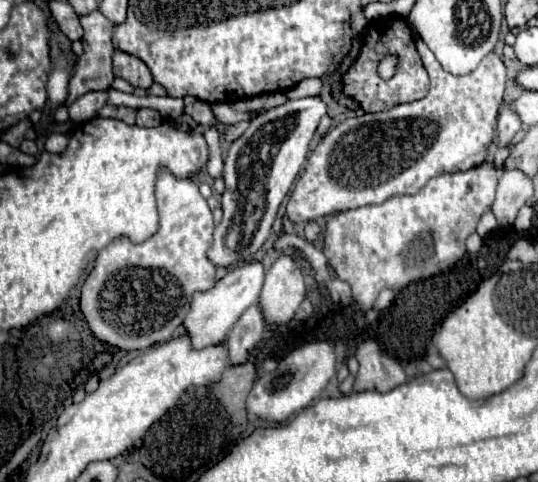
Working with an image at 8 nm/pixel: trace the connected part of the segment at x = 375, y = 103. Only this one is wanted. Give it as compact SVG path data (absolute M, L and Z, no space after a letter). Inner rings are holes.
M388 17L386 19L386 35L384 35L384 21L372 21L366 29L368 31L364 33L364 47L362 47L358 59L354 61L354 65L344 75L344 91L350 97L354 97L356 103L360 103L360 107L366 113L386 111L394 105L422 99L428 93L430 79L428 79L428 73L426 73L426 69L420 61L420 55L414 47L414 39L412 39L412 31L410 31L408 23L400 17ZM386 55L394 55L398 59L396 73L392 79L382 79L376 69L378 63Z

